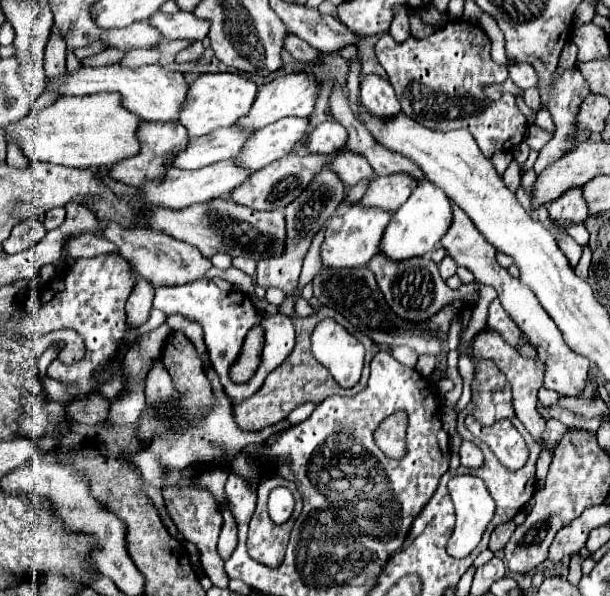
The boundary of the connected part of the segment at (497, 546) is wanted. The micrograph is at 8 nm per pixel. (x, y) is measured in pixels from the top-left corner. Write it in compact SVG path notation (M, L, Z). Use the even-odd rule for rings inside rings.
M503 524L503 526L497 526L491 534L491 542L489 542L489 550L493 552L499 552L505 548L505 544L509 542L511 534L515 532L515 524Z

